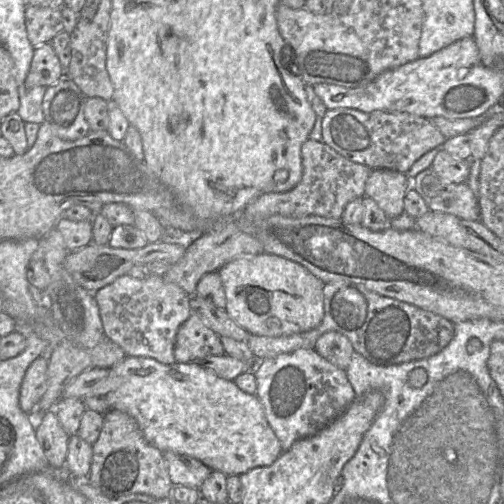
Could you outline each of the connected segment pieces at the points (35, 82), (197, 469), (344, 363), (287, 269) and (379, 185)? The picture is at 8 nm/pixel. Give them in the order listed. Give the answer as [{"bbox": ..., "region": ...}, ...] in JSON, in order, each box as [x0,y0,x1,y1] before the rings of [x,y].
[{"bbox":[25,44,65,87],"region":[[[42,44],[34,50],[30,70],[25,79],[25,87],[50,87],[58,82],[65,71],[52,45]]]},{"bbox":[164,452,212,490],"region":[[[166,452],[164,457],[174,486],[187,486],[199,490],[212,471],[204,463],[190,456]]]},{"bbox":[314,331,354,370],"region":[[[335,331],[322,334],[317,339],[314,349],[330,363],[343,370],[347,369],[354,353],[348,338]]]},{"bbox":[219,253,324,337],"region":[[[272,253],[239,257],[223,265],[219,270],[225,295],[226,312],[239,326],[250,334],[278,337],[302,333],[316,328],[324,316],[324,283],[301,264]]]},{"bbox":[364,169,411,220],"region":[[[387,169],[371,170],[364,195],[372,198],[389,220],[404,212],[404,198],[411,187],[405,173]]]}]

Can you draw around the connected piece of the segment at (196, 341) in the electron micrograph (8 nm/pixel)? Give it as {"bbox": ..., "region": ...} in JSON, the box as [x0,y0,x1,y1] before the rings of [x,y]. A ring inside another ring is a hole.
{"bbox":[174,311,224,363],"region":[[[193,311],[178,329],[174,347],[175,361],[190,363],[208,356],[224,354],[220,336],[208,328]]]}

